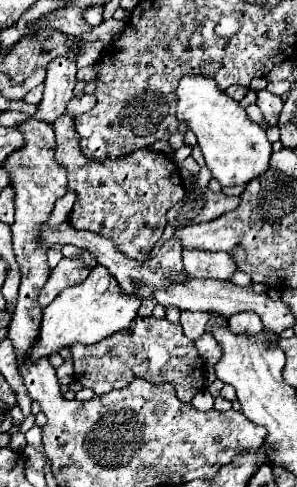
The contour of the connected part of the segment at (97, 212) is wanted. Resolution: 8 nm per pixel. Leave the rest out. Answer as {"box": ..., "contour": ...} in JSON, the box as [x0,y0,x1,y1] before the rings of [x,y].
{"box":[54,114,186,260],"contour":[[[62,114],[54,122],[56,162],[66,168],[68,192],[76,192],[76,202],[68,222],[76,230],[90,230],[112,240],[122,254],[134,260],[148,260],[150,248],[166,228],[166,210],[186,194],[178,166],[170,156],[150,148],[136,150],[124,158],[92,162],[90,158],[84,158],[80,136],[72,122],[74,116],[70,114]]]}

